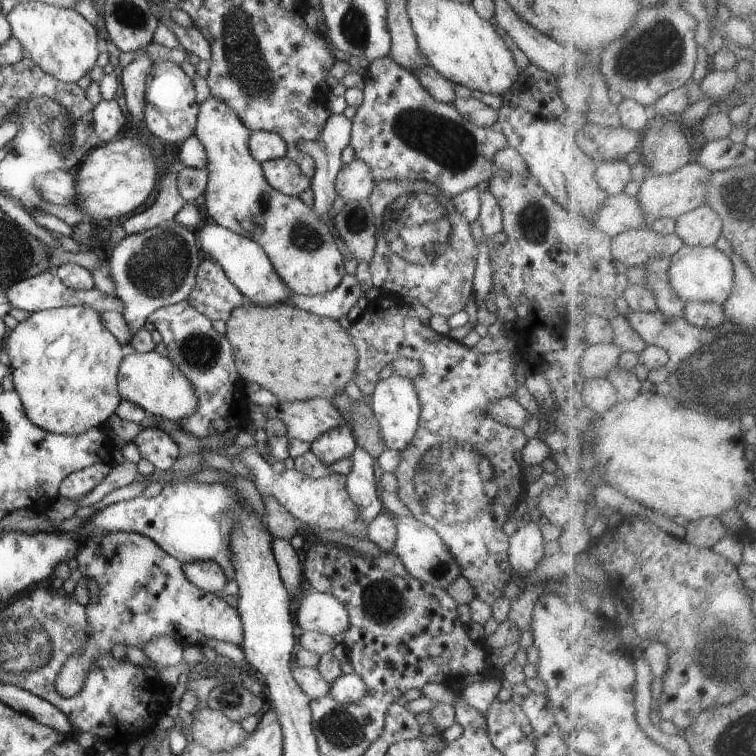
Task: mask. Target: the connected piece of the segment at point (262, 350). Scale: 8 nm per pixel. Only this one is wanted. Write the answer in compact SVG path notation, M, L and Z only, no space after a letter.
M248 303L232 310L225 323L225 337L232 345L241 378L266 388L280 403L316 397L332 401L355 377L357 348L338 320L312 314L291 303L271 307Z

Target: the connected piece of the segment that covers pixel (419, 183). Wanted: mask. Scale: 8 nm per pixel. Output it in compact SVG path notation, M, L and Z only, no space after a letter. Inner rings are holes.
M421 178L375 181L373 191L367 199L386 233L377 238L375 253L369 262L369 271L374 287L397 294L398 297L416 298L428 308L430 315L440 314L448 318L462 310L466 303L474 301L472 280L478 247L471 233L471 225L458 216L458 211L453 207L454 197L442 195L441 192L440 188L422 181Z

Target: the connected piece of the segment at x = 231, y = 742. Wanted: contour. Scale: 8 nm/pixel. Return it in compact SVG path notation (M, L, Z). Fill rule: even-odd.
M207 707L196 715L191 735L196 744L216 753L231 751L240 746L247 732L241 723L234 722L219 711Z

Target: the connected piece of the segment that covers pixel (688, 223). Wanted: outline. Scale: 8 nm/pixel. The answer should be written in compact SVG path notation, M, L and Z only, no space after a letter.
M710 204L683 214L677 223L677 233L688 245L714 246L725 231L722 215Z

